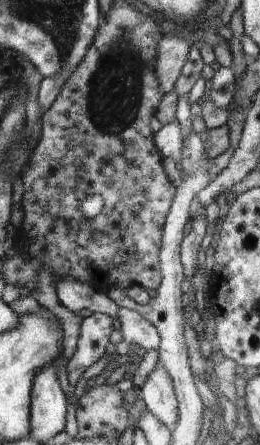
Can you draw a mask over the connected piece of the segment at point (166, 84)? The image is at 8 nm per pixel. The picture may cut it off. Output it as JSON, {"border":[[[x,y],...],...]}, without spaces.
{"border":[[[172,36],[158,41],[156,71],[162,92],[168,94],[174,90],[182,67],[186,64],[190,47],[185,40]]]}

